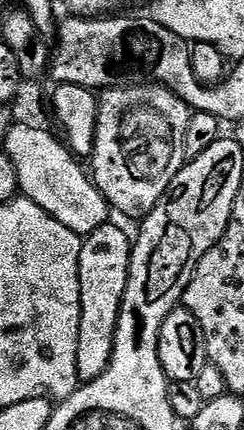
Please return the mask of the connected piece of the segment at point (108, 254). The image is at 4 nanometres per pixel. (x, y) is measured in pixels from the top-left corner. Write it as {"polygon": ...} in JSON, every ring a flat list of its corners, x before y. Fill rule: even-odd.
{"polygon":[[108,224,97,228,82,239,83,247,79,253,79,283,81,284,81,328,77,340,77,372,80,383,92,382,105,368,113,356,113,344,117,332,117,320,121,316,121,304,125,288,129,284,129,264,131,263,132,239,119,226]]}

